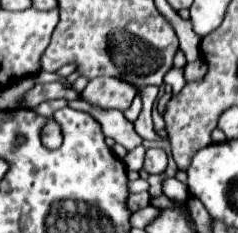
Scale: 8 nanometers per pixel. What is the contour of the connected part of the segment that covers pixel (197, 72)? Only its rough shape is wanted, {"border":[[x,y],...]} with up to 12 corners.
{"border":[[198,60],[185,69],[187,83],[199,81],[207,73],[207,64]]}

